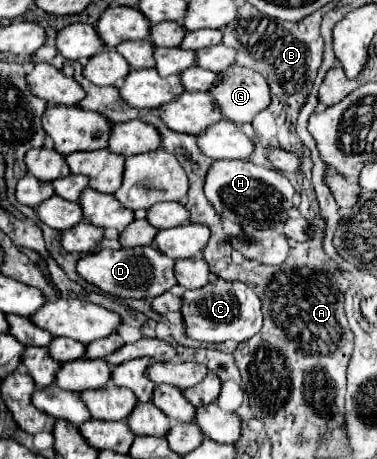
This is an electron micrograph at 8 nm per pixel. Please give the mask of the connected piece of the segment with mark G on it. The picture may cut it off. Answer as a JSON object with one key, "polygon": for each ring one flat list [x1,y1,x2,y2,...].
{"polygon":[[231,64,231,68,227,68,227,72,217,74,217,80,215,80,215,84,211,84,209,94,217,102,217,106,221,108,221,114,227,120,231,120,233,124,253,122,255,114,265,110,271,100,267,80,263,80,263,76,259,76,259,72,255,72,251,68,237,66,237,64]]}

